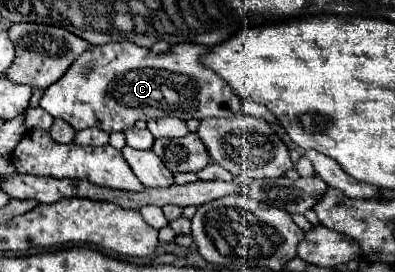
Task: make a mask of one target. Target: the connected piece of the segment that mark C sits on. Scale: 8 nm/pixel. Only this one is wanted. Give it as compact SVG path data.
M126 40L90 46L90 50L76 58L64 78L44 90L40 106L76 130L96 126L110 134L132 128L136 120L148 122L160 116L204 120L208 116L236 114L240 112L240 98L214 70L202 64L202 56L208 52L208 46L176 44L164 54L154 54Z

